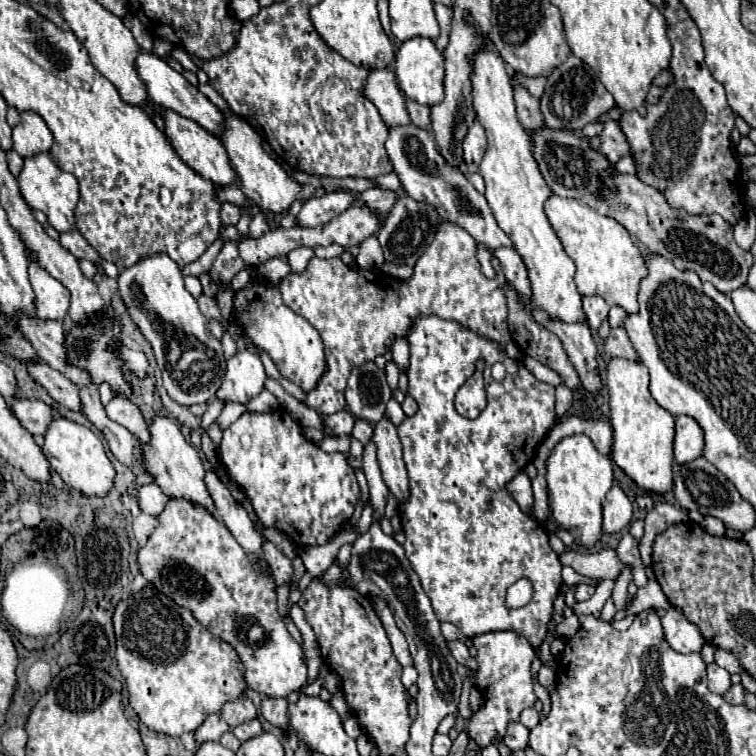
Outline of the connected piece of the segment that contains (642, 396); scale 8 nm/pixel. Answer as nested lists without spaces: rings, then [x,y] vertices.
[[[611,359],[607,367],[607,387],[611,405],[611,427],[613,427],[613,453],[611,459],[641,487],[643,491],[669,493],[673,487],[673,437],[675,417],[665,411],[651,397],[649,373],[641,361]]]

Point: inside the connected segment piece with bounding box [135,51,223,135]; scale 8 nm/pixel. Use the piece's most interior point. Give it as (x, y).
(167, 87)

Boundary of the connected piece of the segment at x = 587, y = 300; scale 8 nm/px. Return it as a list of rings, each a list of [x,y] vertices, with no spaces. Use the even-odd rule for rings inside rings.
[[[593,295],[593,297],[583,297],[583,311],[585,311],[585,315],[587,315],[587,323],[589,323],[589,327],[591,327],[591,331],[593,331],[593,335],[595,335],[597,339],[599,339],[597,329],[599,329],[601,321],[607,319],[609,309],[611,309],[611,307],[609,307],[601,297],[597,297],[597,295]]]

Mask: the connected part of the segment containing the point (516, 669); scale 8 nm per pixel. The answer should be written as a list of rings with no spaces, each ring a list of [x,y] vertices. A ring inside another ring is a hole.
[[[495,631],[495,633],[473,637],[473,645],[477,649],[477,661],[479,661],[475,687],[483,695],[485,703],[477,713],[473,713],[473,717],[467,723],[467,729],[471,741],[475,741],[479,747],[487,747],[503,739],[507,725],[511,721],[517,721],[521,711],[533,707],[533,703],[537,701],[533,693],[533,679],[531,679],[531,663],[535,651],[523,635],[511,631]]]

